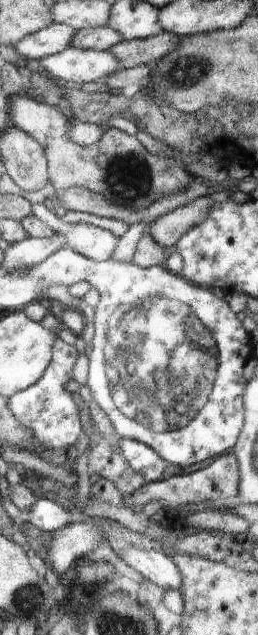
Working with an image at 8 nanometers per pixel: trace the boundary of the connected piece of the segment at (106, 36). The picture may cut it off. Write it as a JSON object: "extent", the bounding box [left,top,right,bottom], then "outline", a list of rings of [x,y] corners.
{"extent":[71,25,124,51],"outline":[[[109,25],[95,28],[82,28],[76,30],[71,47],[106,51],[124,41],[123,35],[112,29]]]}

